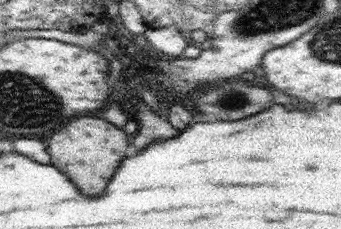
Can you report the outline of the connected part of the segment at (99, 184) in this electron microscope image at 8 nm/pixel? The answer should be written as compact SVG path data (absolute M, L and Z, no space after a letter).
M90 116L66 124L60 132L50 138L48 144L52 164L58 166L58 170L62 170L86 196L100 196L106 190L110 178L122 162L120 158L126 156L126 148L128 138L122 130L102 118Z

